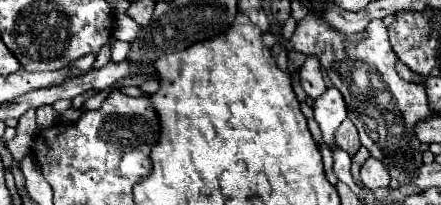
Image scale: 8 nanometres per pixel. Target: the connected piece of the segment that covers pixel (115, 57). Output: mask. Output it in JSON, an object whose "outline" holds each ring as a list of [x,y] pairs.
{"outline":[[[112,39],[110,49],[112,49],[112,57],[110,57],[112,61],[124,61],[124,59],[126,59],[126,55],[128,55],[130,45],[128,45],[128,43],[124,43],[124,41],[116,41],[116,39]]]}

